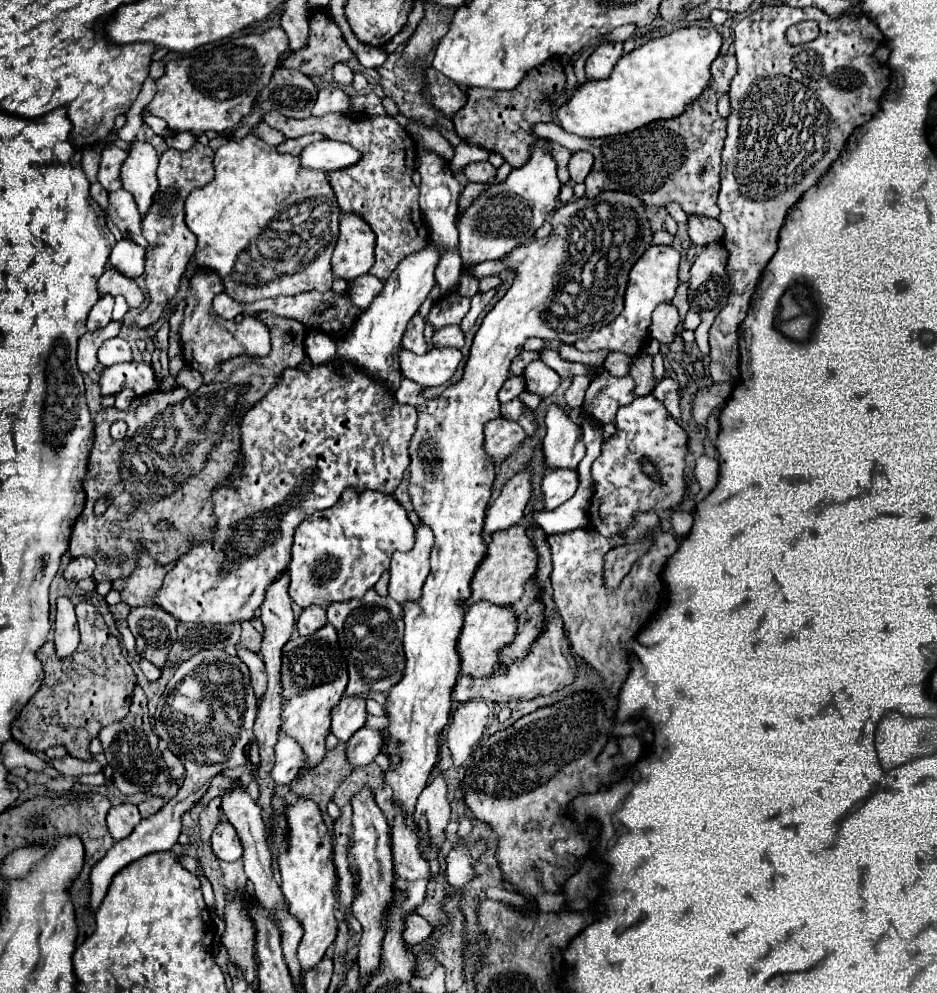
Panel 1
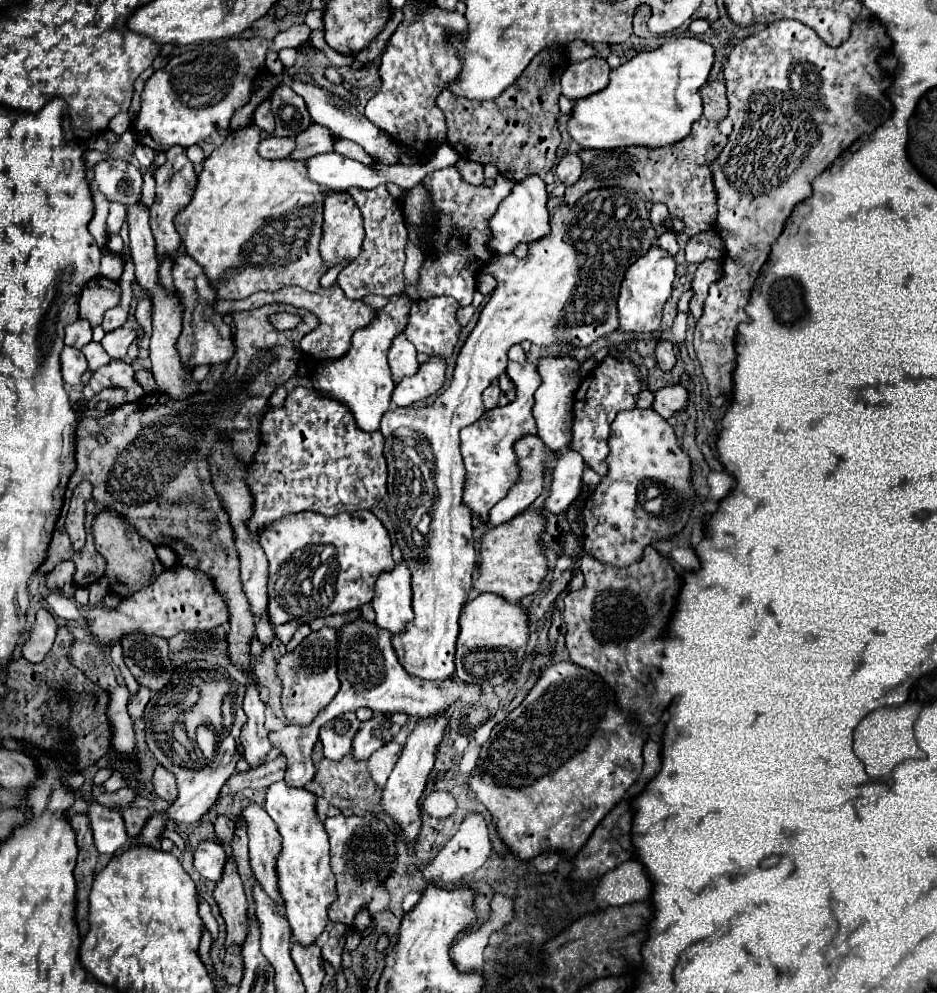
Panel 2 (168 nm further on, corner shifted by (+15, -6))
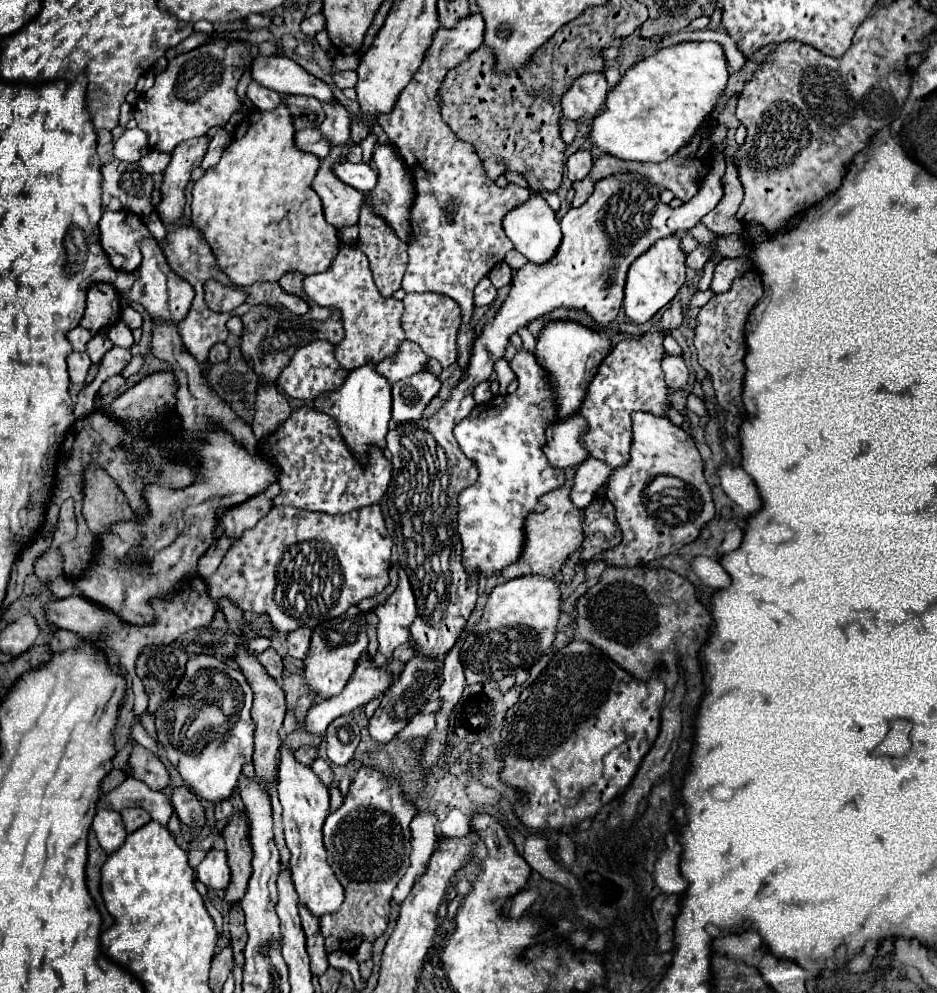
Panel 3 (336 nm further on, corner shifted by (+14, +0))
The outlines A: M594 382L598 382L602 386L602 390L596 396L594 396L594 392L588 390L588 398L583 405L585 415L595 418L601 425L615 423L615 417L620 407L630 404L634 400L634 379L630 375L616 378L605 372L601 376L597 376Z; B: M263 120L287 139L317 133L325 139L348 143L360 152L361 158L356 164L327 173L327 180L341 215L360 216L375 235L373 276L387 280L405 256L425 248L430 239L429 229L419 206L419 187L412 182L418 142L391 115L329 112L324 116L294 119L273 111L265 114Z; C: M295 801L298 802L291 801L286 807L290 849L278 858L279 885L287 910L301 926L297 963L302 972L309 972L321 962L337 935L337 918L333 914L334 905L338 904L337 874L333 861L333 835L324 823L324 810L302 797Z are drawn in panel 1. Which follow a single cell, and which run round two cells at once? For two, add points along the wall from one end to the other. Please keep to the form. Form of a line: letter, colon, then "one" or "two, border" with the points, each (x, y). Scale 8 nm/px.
A: one
B: one
C: one

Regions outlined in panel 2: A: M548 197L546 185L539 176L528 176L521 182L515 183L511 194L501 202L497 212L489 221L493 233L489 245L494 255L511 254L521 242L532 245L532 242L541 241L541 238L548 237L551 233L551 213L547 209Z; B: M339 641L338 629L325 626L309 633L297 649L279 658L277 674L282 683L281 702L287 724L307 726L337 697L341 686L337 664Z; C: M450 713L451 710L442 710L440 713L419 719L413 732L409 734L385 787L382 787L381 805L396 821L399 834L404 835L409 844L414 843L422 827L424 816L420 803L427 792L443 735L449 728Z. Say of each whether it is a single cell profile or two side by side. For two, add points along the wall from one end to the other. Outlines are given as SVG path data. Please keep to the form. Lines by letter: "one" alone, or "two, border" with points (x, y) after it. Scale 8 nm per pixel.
A: one
B: one
C: one

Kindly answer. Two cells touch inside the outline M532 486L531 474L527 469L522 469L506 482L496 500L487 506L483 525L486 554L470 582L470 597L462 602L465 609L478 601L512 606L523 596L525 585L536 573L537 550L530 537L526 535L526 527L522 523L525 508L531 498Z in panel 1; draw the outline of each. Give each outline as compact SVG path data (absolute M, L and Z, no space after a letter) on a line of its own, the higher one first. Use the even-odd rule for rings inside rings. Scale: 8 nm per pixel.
M527 469L515 473L506 482L496 500L487 506L483 525L484 537L489 538L499 530L507 530L524 522L532 486L531 474Z
M524 523L492 534L486 538L486 554L474 572L469 586L470 597L462 602L463 607L467 609L478 601L512 606L523 596L525 585L536 573L537 563L537 550L526 535Z

